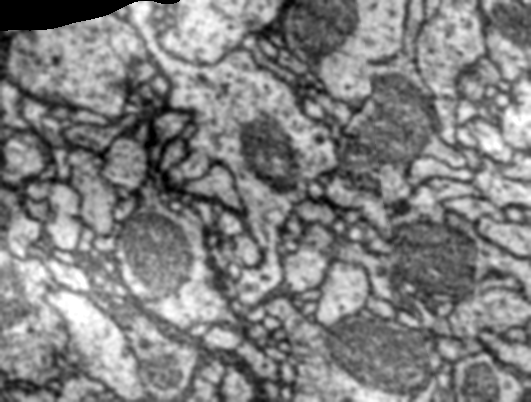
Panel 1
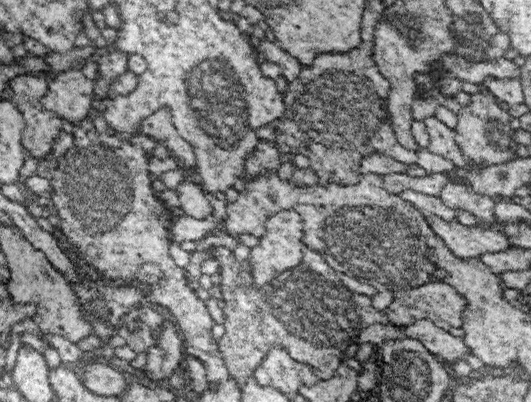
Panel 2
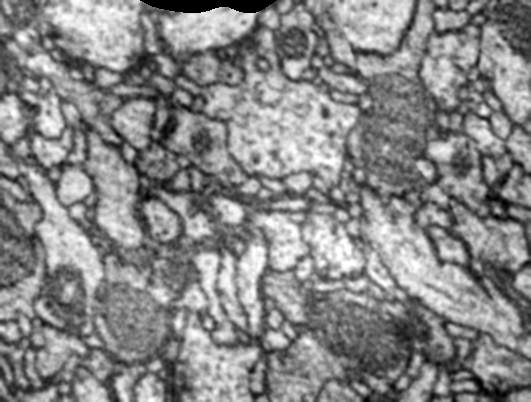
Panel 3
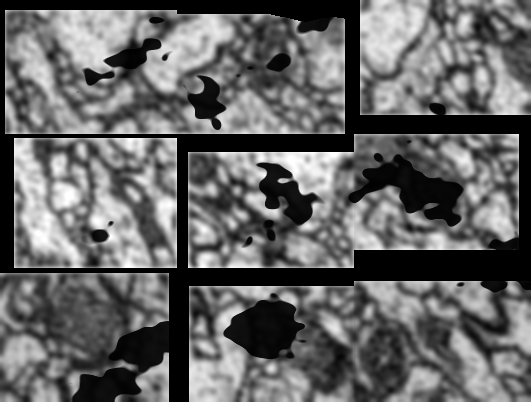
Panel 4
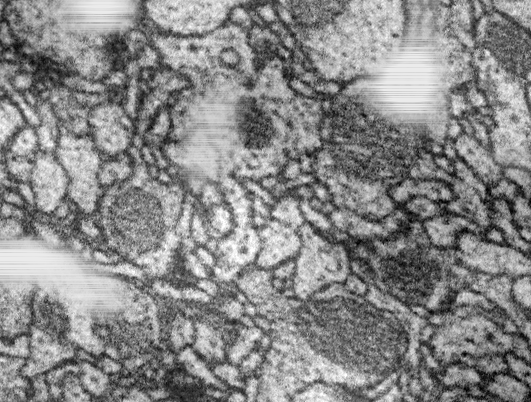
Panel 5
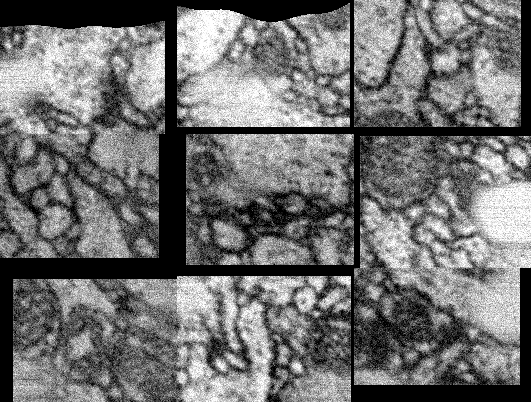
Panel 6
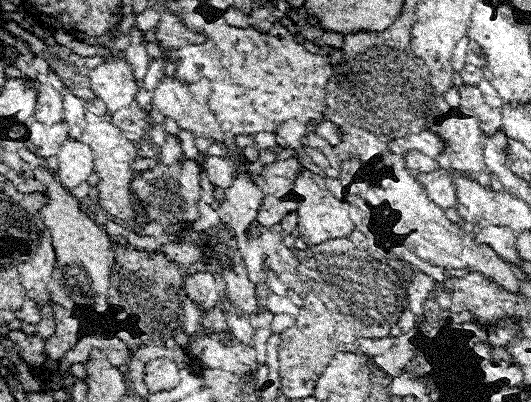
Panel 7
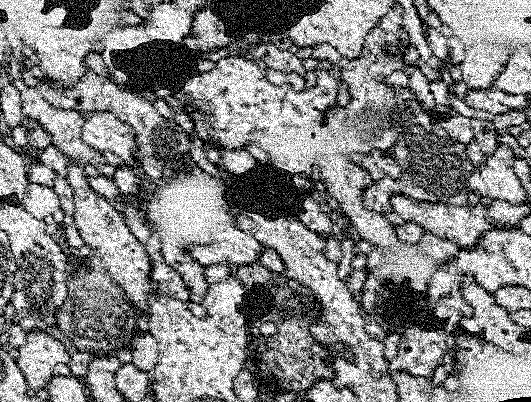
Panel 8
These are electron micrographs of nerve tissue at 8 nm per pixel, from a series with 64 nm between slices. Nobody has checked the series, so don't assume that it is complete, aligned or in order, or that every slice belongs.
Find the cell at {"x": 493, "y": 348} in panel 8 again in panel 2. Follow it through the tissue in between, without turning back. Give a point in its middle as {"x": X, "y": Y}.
{"x": 439, "y": 302}

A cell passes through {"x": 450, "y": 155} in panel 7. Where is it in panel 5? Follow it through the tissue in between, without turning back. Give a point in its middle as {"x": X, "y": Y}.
{"x": 471, "y": 203}

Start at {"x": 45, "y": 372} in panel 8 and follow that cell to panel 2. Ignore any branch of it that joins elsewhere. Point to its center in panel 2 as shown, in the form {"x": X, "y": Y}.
{"x": 5, "y": 313}

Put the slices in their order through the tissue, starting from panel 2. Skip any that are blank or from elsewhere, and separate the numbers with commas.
2, 1, 5, 7, 3, 6, 4, 8

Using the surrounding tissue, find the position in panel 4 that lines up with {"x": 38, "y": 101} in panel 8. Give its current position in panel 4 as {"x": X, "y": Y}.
{"x": 63, "y": 104}

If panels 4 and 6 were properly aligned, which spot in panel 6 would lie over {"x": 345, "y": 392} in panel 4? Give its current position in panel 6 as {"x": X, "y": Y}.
{"x": 365, "y": 355}

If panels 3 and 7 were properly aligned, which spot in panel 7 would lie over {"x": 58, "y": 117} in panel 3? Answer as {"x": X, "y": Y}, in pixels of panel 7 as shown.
{"x": 55, "y": 100}

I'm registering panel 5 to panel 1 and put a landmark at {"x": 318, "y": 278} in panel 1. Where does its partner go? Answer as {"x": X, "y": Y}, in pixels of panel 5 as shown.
{"x": 296, "y": 255}

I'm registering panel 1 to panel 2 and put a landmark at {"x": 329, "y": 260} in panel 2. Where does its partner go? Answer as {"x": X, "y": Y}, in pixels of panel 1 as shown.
{"x": 394, "y": 306}

